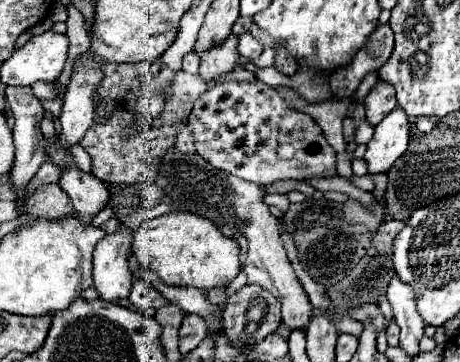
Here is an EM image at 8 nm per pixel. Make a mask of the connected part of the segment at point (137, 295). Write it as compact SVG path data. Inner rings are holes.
M137 280L133 284L131 294L129 294L129 300L131 300L131 304L137 310L147 310L147 308L157 308L157 306L169 304L169 300L163 300L161 294L147 280Z

